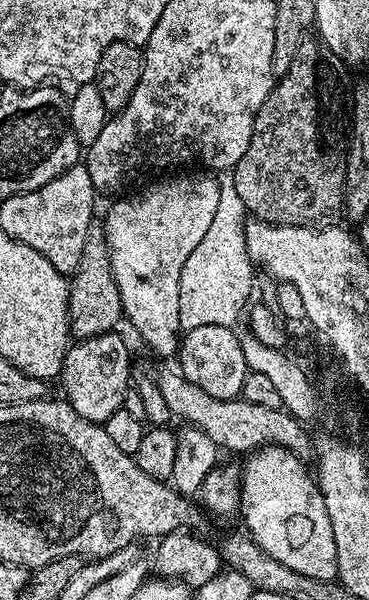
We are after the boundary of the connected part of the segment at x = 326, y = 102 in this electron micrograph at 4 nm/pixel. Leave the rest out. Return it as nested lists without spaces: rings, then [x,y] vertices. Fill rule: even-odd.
[[[305,39],[298,47],[298,55],[294,55],[294,63],[290,63],[290,71],[282,75],[273,84],[266,103],[258,111],[254,119],[254,127],[250,135],[250,147],[246,147],[246,155],[238,159],[236,168],[231,170],[234,187],[238,187],[245,210],[257,221],[269,221],[272,225],[297,225],[298,227],[324,227],[337,216],[341,216],[344,207],[344,184],[346,183],[346,138],[352,127],[352,99],[350,96],[350,81],[346,62],[338,54],[330,51],[330,47],[319,39]]]

